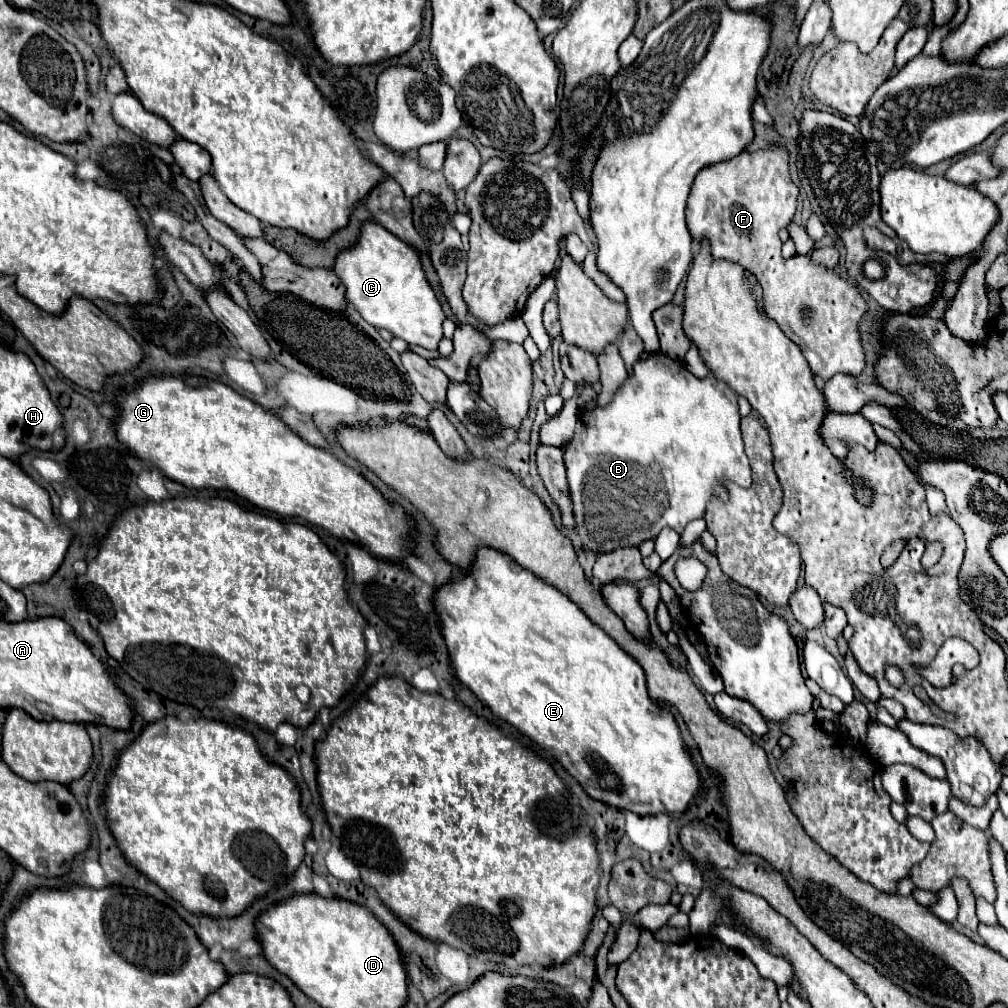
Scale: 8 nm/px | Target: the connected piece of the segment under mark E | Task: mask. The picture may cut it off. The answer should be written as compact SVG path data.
M481 546L481 548L477 548L477 556L473 558L471 568L465 570L461 580L447 582L441 588L437 588L433 608L439 616L441 636L447 644L449 662L451 662L455 678L461 684L465 684L475 694L475 698L479 698L479 702L489 706L497 718L509 722L521 734L525 734L529 740L533 740L537 746L551 752L563 764L563 768L571 772L571 776L583 786L583 790L591 798L605 802L609 806L621 808L621 810L641 814L641 816L643 814L659 814L659 812L677 814L677 812L683 812L693 802L693 798L701 790L701 782L699 782L697 768L693 766L691 756L683 746L683 740L679 736L679 728L673 720L673 714L651 702L651 698L647 694L647 682L645 682L643 668L627 652L623 652L597 624L589 622L589 618L583 616L583 612L571 600L567 600L567 596L561 596L561 592L557 592L553 586L549 586L543 580L537 580L531 572L525 572L525 568L517 566L517 562L511 556L507 556L499 550L493 550L493 548Z

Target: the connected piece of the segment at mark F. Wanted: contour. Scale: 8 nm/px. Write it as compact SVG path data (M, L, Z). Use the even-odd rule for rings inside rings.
M770 146L757 152L743 150L735 158L729 158L719 164L711 164L695 176L691 196L689 196L689 208L687 208L687 224L691 230L691 238L693 240L707 238L711 242L711 254L715 258L733 260L757 278L757 282L763 288L765 312L801 348L815 376L821 376L823 380L829 380L837 372L859 376L865 366L865 356L859 342L859 320L867 310L863 296L845 278L835 276L825 268L817 268L810 257L796 254L791 257L791 260L781 258L783 242L779 240L779 230L787 228L789 222L793 220L797 196L799 196L799 190L791 182L789 156L784 147ZM803 306L809 306L813 310L811 322L803 320L803 314L801 314Z

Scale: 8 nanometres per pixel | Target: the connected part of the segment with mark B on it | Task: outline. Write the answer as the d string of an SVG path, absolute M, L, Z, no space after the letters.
M661 352L651 354L647 360L637 360L633 364L633 372L619 386L619 390L615 392L613 400L607 406L595 406L593 410L583 410L579 414L575 436L563 448L563 460L565 460L565 468L567 468L567 484L569 484L571 504L573 504L575 528L579 532L583 550L595 552L595 554L607 554L607 552L613 552L619 548L639 548L641 542L657 538L663 528L671 528L677 534L681 534L691 520L705 516L707 504L713 498L729 502L729 492L725 486L727 482L737 484L741 488L749 488L751 486L751 466L749 466L749 460L745 454L739 420L741 420L741 416L737 410L737 396L729 388L725 388L725 384L721 384L713 374L707 374L703 380L699 380L689 370L685 370L685 366L679 360L673 360Z

